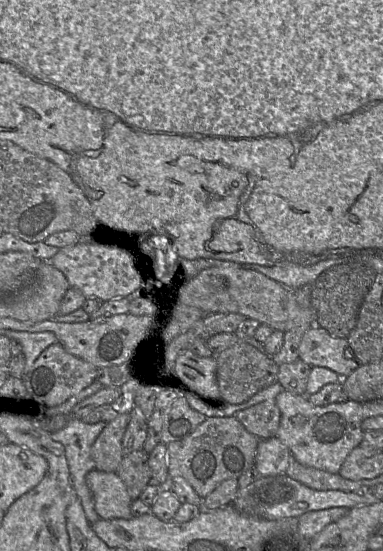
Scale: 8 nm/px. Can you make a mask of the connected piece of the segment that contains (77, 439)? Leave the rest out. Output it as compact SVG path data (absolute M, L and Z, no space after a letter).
M72 419L63 429L51 433L53 440L63 444L70 470L70 481L90 523L101 519L95 510L92 493L86 483L86 475L95 469L91 456L92 446L107 423L89 424Z

